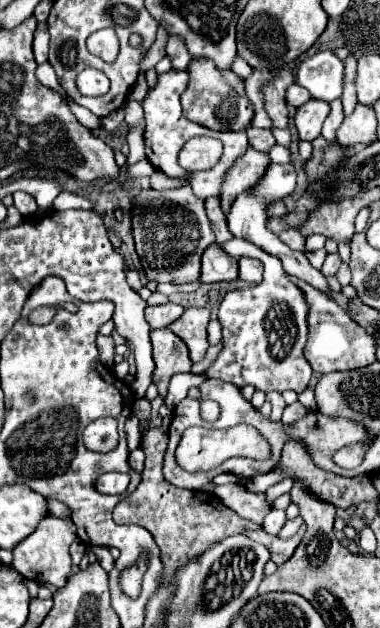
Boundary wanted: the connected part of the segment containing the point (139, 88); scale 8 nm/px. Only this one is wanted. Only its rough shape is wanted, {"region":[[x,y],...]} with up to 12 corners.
{"region":[[138,76],[128,100],[142,102],[148,92],[146,76]]}

